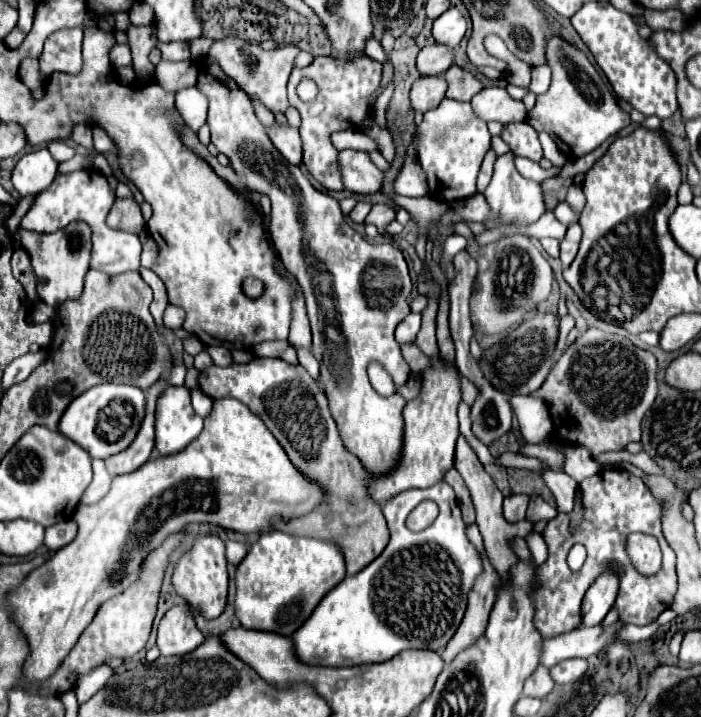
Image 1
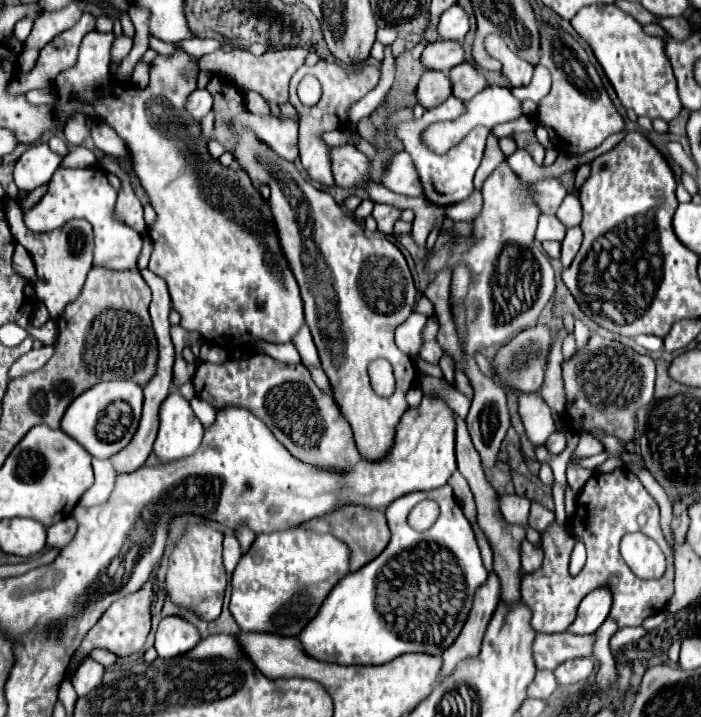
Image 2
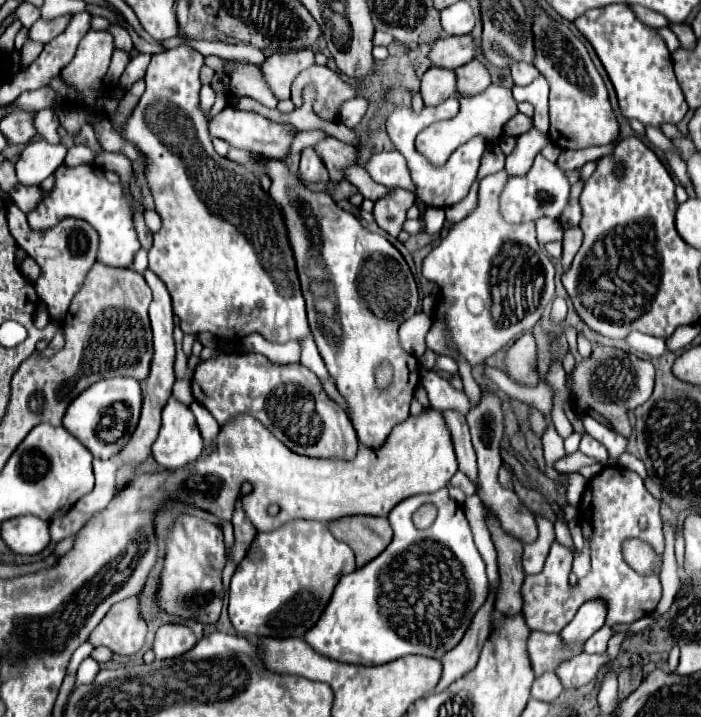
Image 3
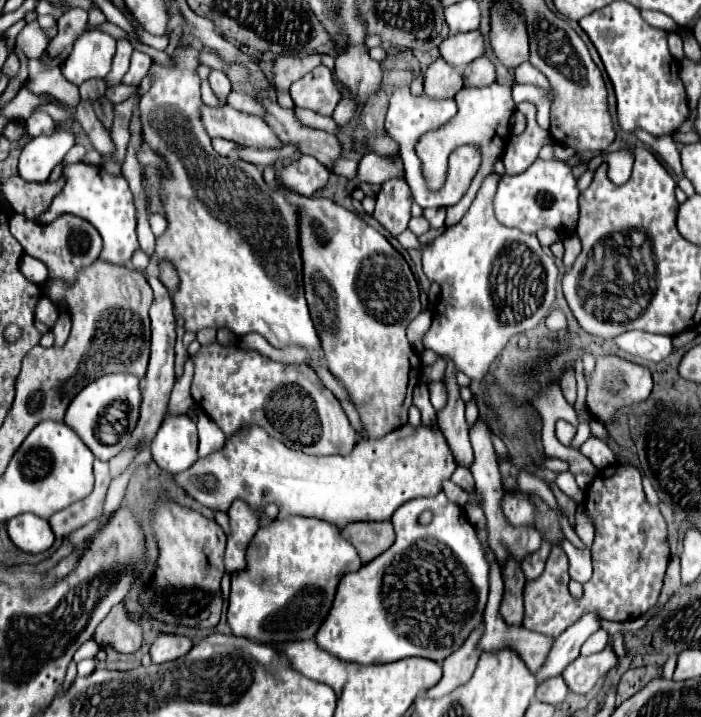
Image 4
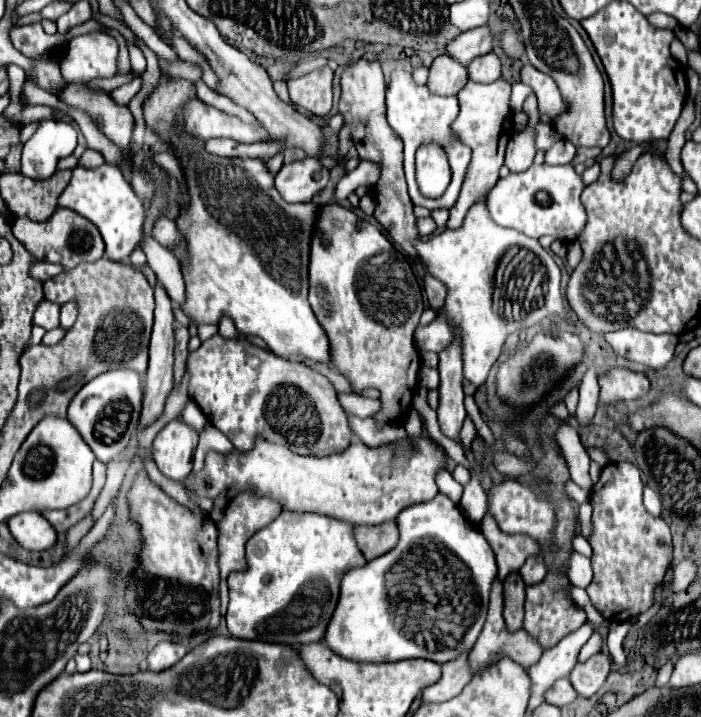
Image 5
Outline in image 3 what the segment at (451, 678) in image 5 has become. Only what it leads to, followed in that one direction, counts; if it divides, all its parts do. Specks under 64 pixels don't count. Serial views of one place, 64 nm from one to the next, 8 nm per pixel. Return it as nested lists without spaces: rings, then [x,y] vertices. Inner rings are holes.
[[[490,592],[484,608],[480,608],[480,612],[476,612],[468,632],[464,634],[464,640],[460,640],[460,644],[456,648],[452,648],[452,652],[446,652],[442,656],[444,672],[442,672],[438,686],[434,688],[434,694],[444,692],[452,682],[464,678],[476,666],[484,640],[488,638],[488,632],[490,632],[488,620],[492,616],[492,610],[494,610],[494,596]]]

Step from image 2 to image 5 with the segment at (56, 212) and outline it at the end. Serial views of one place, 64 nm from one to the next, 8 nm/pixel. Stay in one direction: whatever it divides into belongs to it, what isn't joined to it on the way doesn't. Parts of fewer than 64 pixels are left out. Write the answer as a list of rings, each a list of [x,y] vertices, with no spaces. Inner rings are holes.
[[[102,164],[94,170],[76,166],[72,170],[72,180],[70,180],[68,188],[60,196],[58,206],[70,208],[70,210],[78,212],[80,216],[88,218],[90,222],[94,222],[104,238],[106,254],[116,262],[124,262],[142,240],[144,218],[146,218],[142,200],[132,192],[132,188],[124,180],[120,168],[114,164]]]

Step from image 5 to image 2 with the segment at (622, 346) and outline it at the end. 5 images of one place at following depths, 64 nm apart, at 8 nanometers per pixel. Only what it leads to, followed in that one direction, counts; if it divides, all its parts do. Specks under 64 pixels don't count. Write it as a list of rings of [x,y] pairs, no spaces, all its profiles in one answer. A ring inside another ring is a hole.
[[[642,334],[642,336],[634,336],[634,342],[650,352],[660,352],[664,350],[664,342],[662,338],[656,338],[656,336],[648,336],[648,334]]]

